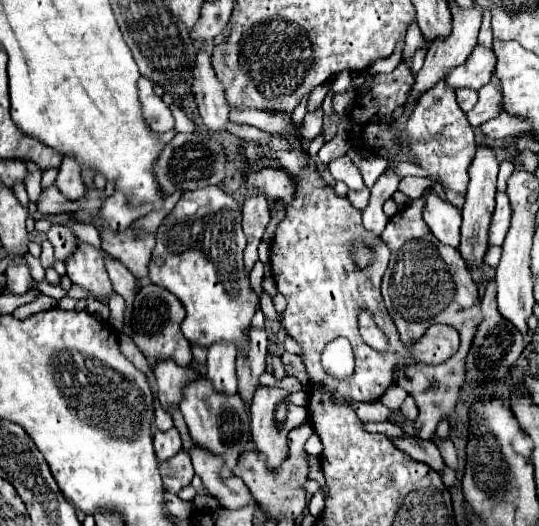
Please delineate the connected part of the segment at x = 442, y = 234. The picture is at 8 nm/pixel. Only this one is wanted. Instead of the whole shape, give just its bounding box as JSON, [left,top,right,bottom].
[423,190,461,248]

